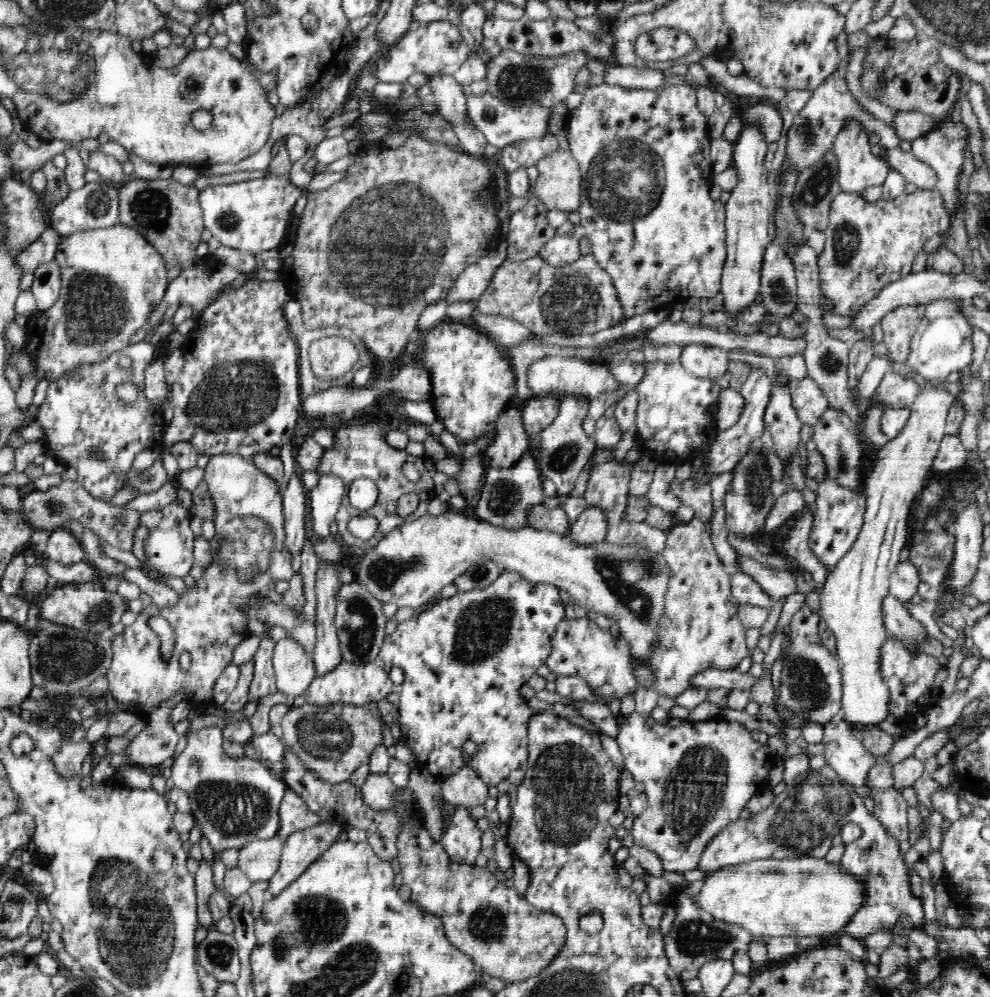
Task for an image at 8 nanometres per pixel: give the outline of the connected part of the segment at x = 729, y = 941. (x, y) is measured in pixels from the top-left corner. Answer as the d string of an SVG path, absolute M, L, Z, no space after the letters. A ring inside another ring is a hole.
M682 889L677 892L679 909L671 930L663 938L669 965L682 981L698 977L698 970L710 960L718 958L731 960L738 950L748 953L753 936L738 924L730 924L714 918L709 912L698 907L691 896L684 893Z

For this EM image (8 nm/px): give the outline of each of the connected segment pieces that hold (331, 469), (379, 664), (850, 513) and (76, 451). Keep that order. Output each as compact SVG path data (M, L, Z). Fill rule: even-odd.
M350 422L350 424L345 424L343 426L336 425L333 427L333 437L334 445L331 448L324 448L324 452L317 468L317 473L319 475L325 474L330 476L330 474L335 474L339 476L344 481L344 486L348 490L348 486L351 485L353 480L359 478L369 478L376 483L378 486L378 493L380 493L380 498L378 498L376 504L370 508L370 510L358 510L357 508L352 508L348 510L350 516L360 517L368 514L376 519L378 519L378 530L376 530L374 536L370 540L363 540L363 548L372 548L378 544L388 532L392 532L396 526L404 524L407 518L400 517L396 513L396 505L400 496L404 496L407 492L414 492L419 496L419 505L415 512L411 514L408 519L420 518L422 514L426 514L428 509L428 502L431 502L435 497L435 484L434 475L436 474L436 462L433 458L424 454L421 457L410 455L406 452L406 449L400 450L390 446L386 439L386 432L380 427L379 423L369 422L366 424L360 424L360 422ZM410 462L410 464L415 464L415 468L420 474L419 481L415 483L410 482L406 479L404 472L402 471L402 466Z
M502 571L502 574L484 589L474 589L470 592L457 592L452 598L448 600L440 600L438 603L434 603L432 608L424 610L420 614L414 614L410 620L404 620L398 624L398 628L394 630L391 636L386 636L384 644L380 647L378 656L366 666L358 667L348 661L340 662L334 670L329 671L328 674L316 676L316 678L310 683L310 686L304 692L306 697L306 704L315 705L316 707L322 707L324 705L354 705L361 706L368 702L378 703L390 693L396 693L400 697L399 704L399 727L401 728L401 736L406 746L412 750L416 756L416 762L418 766L424 771L435 775L440 781L444 781L444 778L456 774L464 766L464 759L462 759L462 746L464 742L474 742L477 746L477 752L471 758L469 765L472 766L472 770L488 785L496 786L501 780L508 778L512 770L518 770L526 765L528 752L528 722L534 715L533 711L528 707L526 699L521 696L522 686L526 685L529 678L532 678L536 673L536 670L544 664L548 654L552 652L554 630L558 623L563 622L566 619L564 602L560 599L559 589L550 584L534 584L525 580L520 574L513 572ZM398 666L402 668L405 674L405 679L401 685L394 685L390 680L390 670Z
M825 479L818 483L818 498L815 502L814 526L811 526L808 545L818 562L825 566L827 575L830 576L836 564L849 553L859 536L867 509L867 497L866 494L860 496L858 492L854 492L854 487L839 486L838 483Z
M140 341L128 345L100 363L85 365L71 376L52 381L47 388L45 401L39 406L36 420L44 427L47 446L68 467L76 468L77 481L96 498L111 498L122 490L134 456L154 446L154 414L156 407L144 396L144 372L153 358L150 342ZM120 358L132 359L128 368L118 368Z

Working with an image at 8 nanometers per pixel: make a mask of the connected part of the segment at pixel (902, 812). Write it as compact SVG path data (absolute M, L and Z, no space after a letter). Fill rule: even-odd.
M894 787L873 791L873 814L882 827L890 833L897 842L909 840L908 818L906 817L909 804L904 800L901 791Z

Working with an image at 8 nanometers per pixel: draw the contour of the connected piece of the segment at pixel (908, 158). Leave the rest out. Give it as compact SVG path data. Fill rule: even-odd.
M900 147L884 149L882 157L891 169L898 171L905 181L916 184L917 188L932 189L938 182L935 170L917 160L911 152L904 152Z

